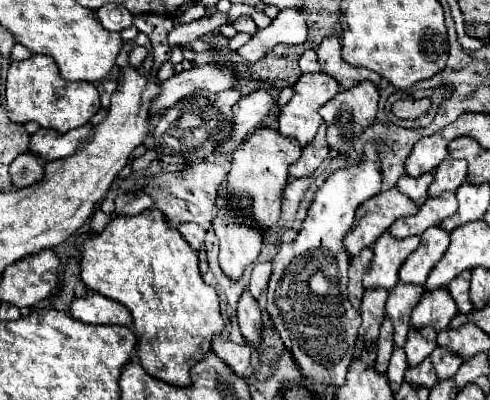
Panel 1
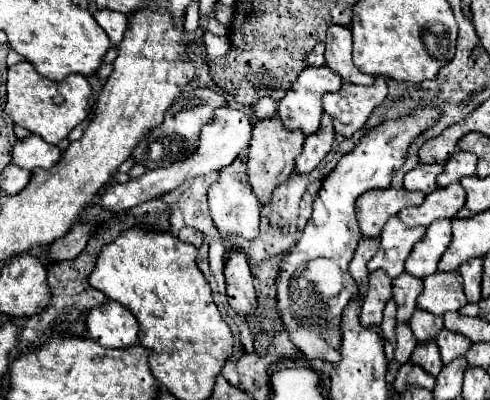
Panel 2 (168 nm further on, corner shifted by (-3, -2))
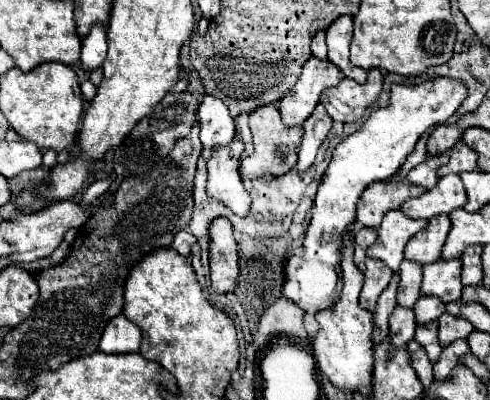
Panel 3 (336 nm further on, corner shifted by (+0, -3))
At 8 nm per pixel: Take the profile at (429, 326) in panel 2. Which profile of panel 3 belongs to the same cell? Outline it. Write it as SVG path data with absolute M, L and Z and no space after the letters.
M419 297L419 301L413 307L413 313L419 325L427 325L437 321L441 313L445 313L445 305L437 297Z

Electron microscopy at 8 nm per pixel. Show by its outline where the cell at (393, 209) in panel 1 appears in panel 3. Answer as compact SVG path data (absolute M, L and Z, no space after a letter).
M377 181L369 185L357 201L357 221L363 227L377 229L387 211L399 209L407 199L421 197L423 187L405 181Z

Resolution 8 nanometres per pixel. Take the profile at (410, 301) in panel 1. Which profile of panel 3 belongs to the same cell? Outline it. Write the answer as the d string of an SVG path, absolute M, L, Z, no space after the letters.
M403 261L399 269L399 289L397 289L397 303L401 307L413 309L415 301L421 297L421 265L415 265L413 261Z

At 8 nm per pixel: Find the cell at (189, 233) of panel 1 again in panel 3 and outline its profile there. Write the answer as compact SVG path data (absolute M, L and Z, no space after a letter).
M181 231L181 233L175 235L175 239L173 239L173 243L171 243L171 249L175 249L175 251L181 253L181 255L189 255L193 243L197 243L195 235L191 235L191 233L187 233L187 231Z

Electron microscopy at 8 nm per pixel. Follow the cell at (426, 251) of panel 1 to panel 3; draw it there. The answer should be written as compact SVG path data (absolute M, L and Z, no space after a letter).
M447 215L431 217L427 227L421 233L417 233L405 247L405 259L415 261L419 265L435 263L441 257L441 247L447 239L449 229L451 221Z

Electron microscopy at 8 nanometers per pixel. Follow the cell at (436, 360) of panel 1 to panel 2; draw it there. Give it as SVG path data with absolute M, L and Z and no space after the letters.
M446 328L440 330L440 334L436 336L436 342L438 342L444 364L452 362L456 356L464 356L472 344L464 334L458 334L458 332L452 332Z

